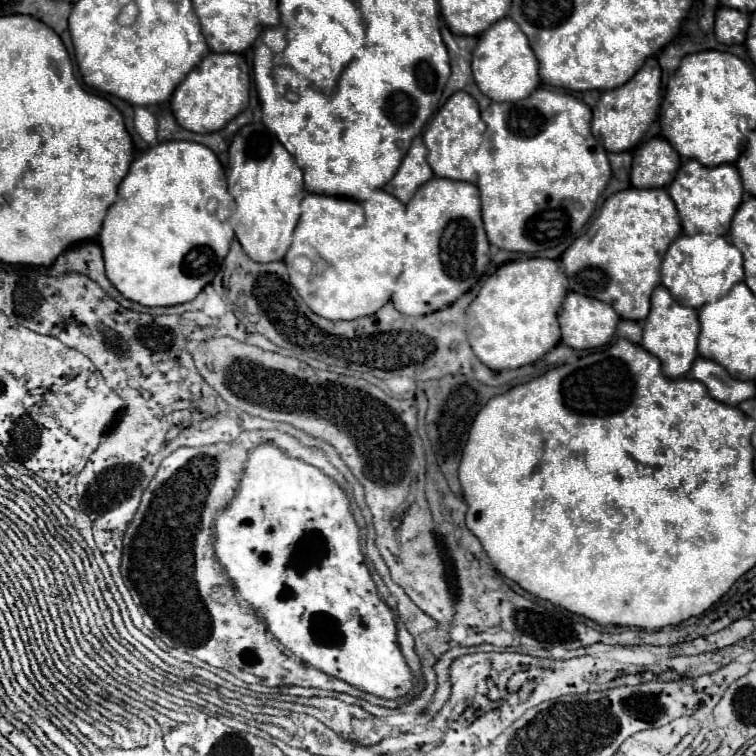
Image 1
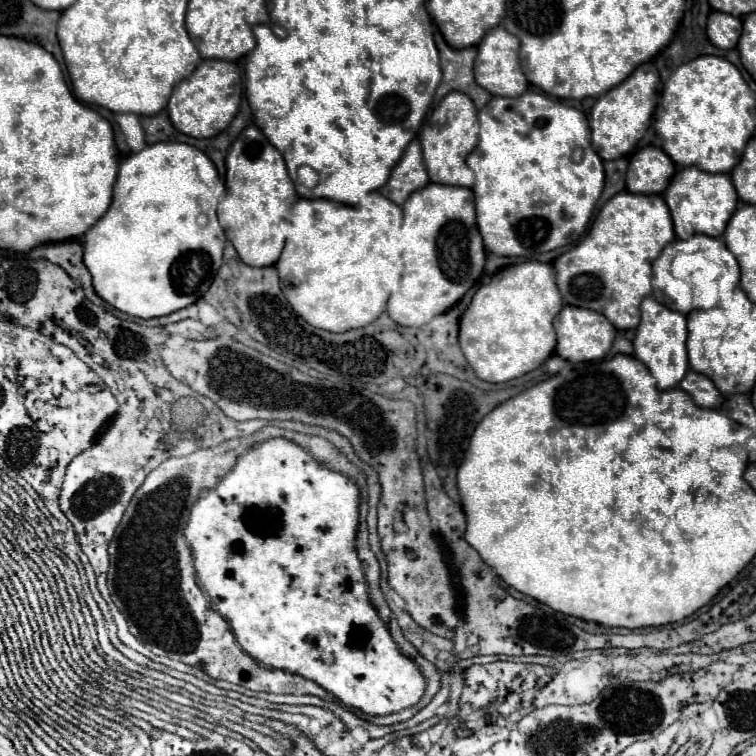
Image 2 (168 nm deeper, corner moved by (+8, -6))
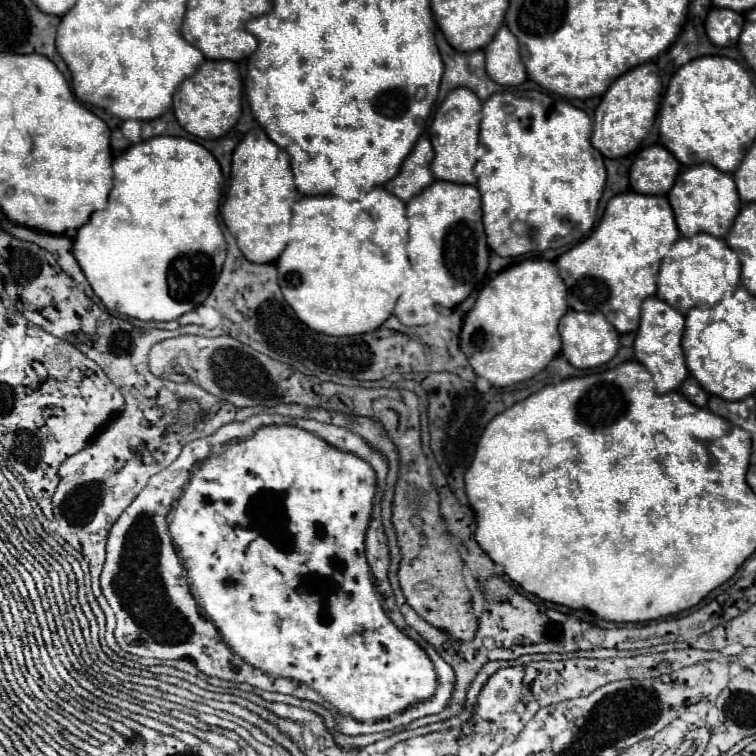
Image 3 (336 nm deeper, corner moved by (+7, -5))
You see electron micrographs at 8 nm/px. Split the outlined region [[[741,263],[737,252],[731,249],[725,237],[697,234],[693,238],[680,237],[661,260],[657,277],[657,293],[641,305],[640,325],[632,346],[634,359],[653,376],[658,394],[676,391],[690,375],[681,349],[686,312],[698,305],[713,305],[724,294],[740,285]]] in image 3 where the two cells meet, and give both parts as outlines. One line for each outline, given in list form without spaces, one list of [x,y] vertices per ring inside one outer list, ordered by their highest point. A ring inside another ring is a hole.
[[[704,233],[693,238],[680,237],[661,260],[656,298],[686,315],[695,306],[720,302],[724,294],[738,288],[740,275],[739,256],[727,245],[725,237],[717,238]]]
[[[647,298],[641,305],[640,325],[636,332],[635,342],[632,346],[634,359],[647,368],[653,376],[654,390],[658,394],[676,391],[683,381],[690,375],[685,363],[685,355],[681,349],[681,337],[685,327],[685,317],[678,310],[674,310],[664,300]]]

